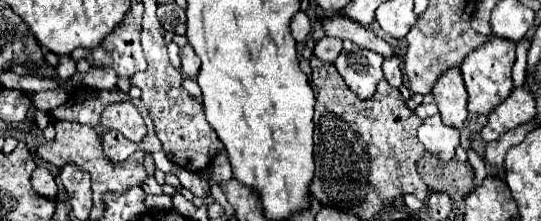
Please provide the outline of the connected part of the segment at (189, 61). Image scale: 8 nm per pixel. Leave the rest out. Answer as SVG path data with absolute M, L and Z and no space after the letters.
M184 45L182 49L180 49L180 59L182 59L182 73L186 75L186 77L190 77L190 79L196 79L196 75L198 75L198 69L200 69L200 61L198 61L198 55L194 53L194 49L192 49L192 45Z

